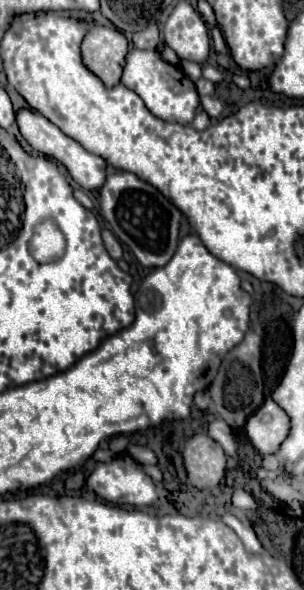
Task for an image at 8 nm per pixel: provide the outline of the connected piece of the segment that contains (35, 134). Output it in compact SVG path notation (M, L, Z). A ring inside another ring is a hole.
M22 109L18 111L16 115L16 121L18 121L18 127L20 127L20 133L24 135L24 139L40 153L48 155L48 157L54 157L58 159L70 173L70 177L80 185L84 187L86 191L100 191L100 187L104 185L104 179L106 179L106 159L86 151L80 143L76 143L74 139L70 139L68 135L64 135L54 123L50 123L46 117L42 117L40 113L36 111L30 111L30 109Z

